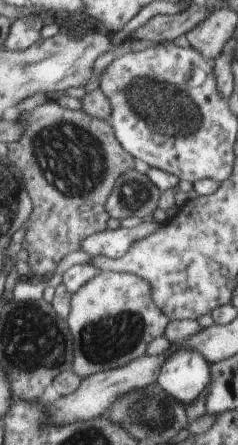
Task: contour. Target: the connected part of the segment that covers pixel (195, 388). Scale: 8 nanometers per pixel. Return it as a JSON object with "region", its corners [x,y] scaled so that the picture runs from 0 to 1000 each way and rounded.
{"region":[[[748,780],[693,804],[651,858],[794,912],[887,858],[887,820],[840,789]]]}

